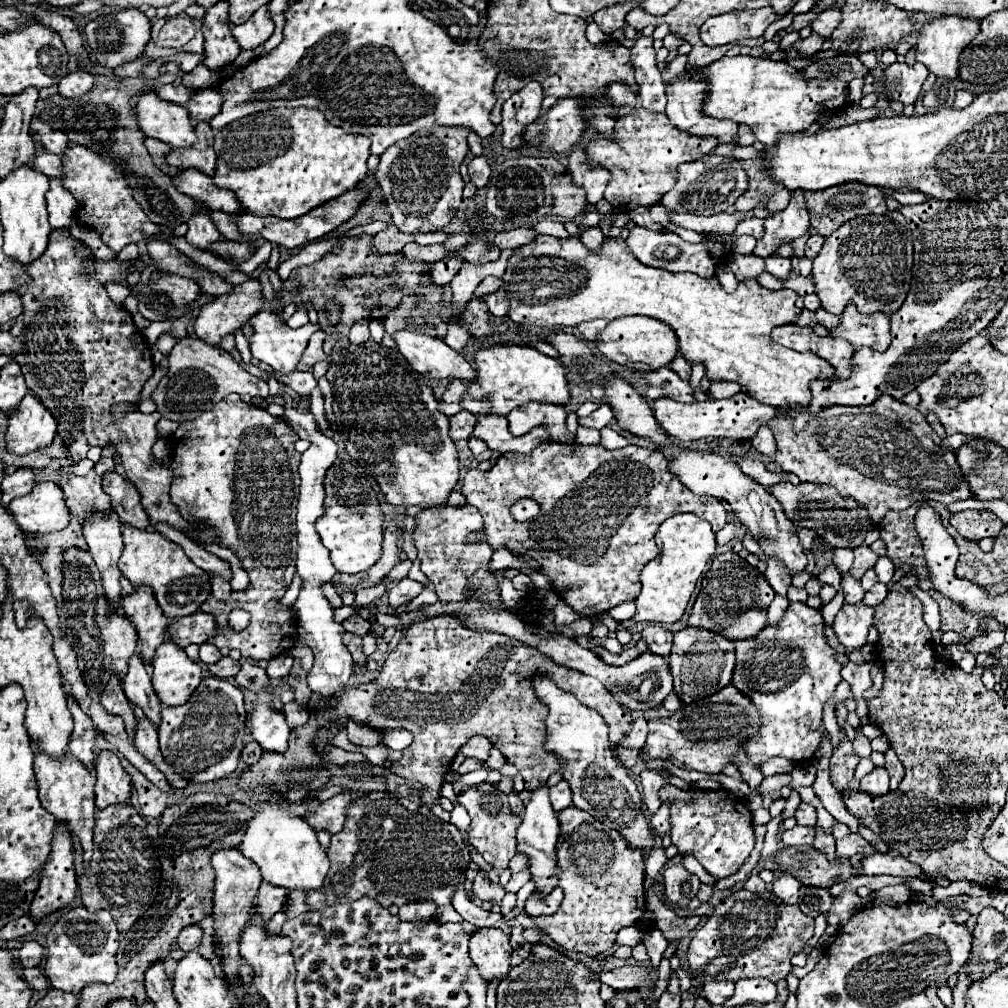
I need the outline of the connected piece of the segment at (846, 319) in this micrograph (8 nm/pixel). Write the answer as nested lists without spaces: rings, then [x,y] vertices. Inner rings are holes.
[[[849,304],[845,312],[841,314],[839,326],[829,330],[829,336],[843,338],[851,342],[855,348],[867,346],[867,348],[883,352],[891,342],[889,316],[883,312],[859,314],[857,308]]]

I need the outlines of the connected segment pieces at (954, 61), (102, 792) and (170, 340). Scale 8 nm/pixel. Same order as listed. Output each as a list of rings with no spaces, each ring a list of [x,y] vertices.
[[[941,16],[927,22],[919,32],[919,42],[915,44],[917,62],[925,64],[937,78],[959,80],[959,56],[963,48],[979,34],[979,20],[961,18],[961,16]]]
[[[101,750],[95,754],[95,804],[97,808],[107,808],[115,802],[125,802],[129,798],[131,778],[119,764],[119,758],[109,752]]]
[[[165,332],[161,334],[161,336],[158,338],[156,342],[156,347],[158,350],[166,357],[168,358],[169,352],[173,348],[173,346],[176,343],[176,338],[173,337],[170,333]]]

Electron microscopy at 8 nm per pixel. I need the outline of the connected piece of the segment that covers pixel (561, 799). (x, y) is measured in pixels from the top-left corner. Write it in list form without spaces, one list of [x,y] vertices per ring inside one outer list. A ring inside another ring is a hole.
[[[561,780],[559,784],[551,786],[549,798],[551,798],[551,804],[553,804],[555,812],[561,812],[563,808],[571,806],[571,788],[569,788],[569,784],[565,780]]]

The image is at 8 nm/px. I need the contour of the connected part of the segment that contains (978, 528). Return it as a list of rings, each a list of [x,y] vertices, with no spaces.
[[[963,510],[951,514],[951,524],[967,540],[981,540],[987,536],[997,536],[1003,522],[987,510]]]

